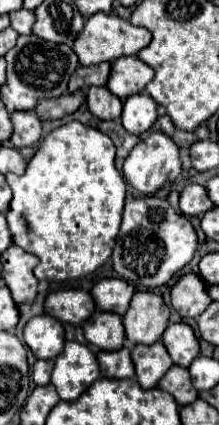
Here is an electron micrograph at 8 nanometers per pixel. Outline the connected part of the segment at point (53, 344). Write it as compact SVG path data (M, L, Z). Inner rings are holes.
M37 315L25 325L25 343L37 359L55 359L63 351L63 325L53 317Z

